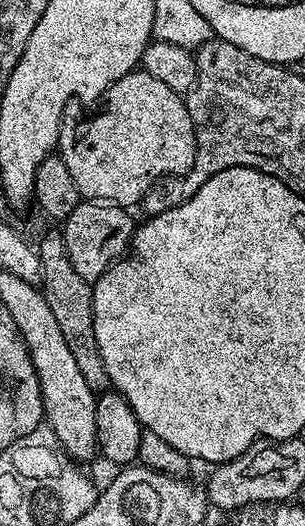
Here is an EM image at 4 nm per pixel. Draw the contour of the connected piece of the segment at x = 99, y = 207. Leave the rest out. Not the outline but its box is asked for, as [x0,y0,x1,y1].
[62,199,134,283]

